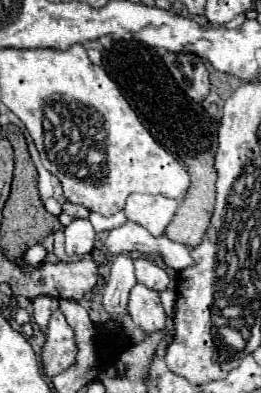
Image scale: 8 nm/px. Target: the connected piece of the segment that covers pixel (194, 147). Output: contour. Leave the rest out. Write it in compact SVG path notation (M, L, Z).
M114 42L114 46L104 52L102 66L120 86L128 102L132 102L138 118L144 122L144 126L148 126L150 134L174 158L182 158L184 166L192 174L192 190L188 190L174 220L168 224L166 236L190 248L198 246L210 226L216 202L216 168L212 154L218 150L218 122L212 122L214 118L210 118L202 104L190 100L178 88L172 76L168 76L166 66L154 48L148 48L140 42Z

